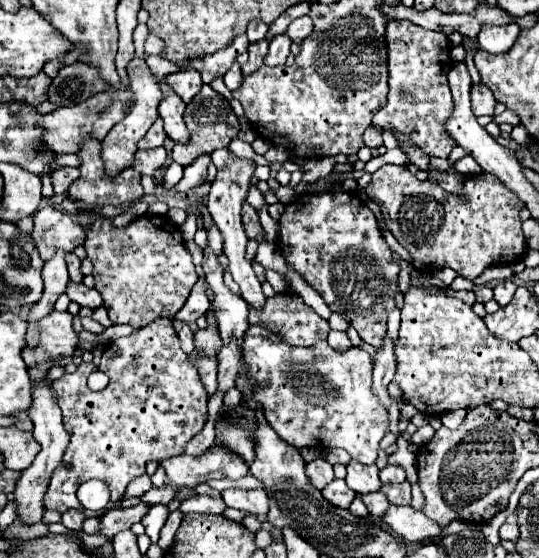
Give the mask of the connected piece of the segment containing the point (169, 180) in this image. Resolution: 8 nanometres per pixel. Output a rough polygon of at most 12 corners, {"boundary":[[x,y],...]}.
{"boundary":[[177,162],[167,168],[163,182],[167,188],[181,180],[183,166]]}

